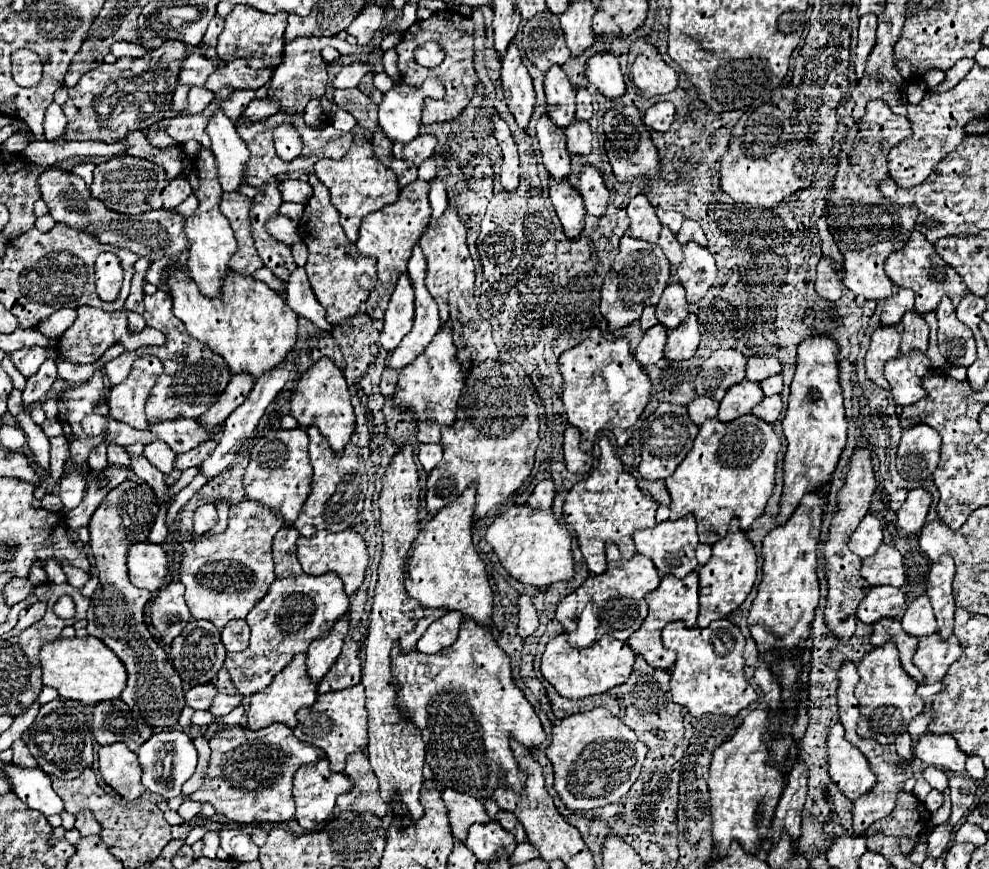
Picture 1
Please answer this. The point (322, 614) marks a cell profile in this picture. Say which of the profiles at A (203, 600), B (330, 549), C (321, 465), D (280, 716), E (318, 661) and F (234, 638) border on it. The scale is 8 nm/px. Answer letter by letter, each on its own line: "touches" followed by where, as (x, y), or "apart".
A: touches (273, 571)
B: touches (319, 574)
C: touches (296, 529)
D: touches (276, 674)
E: touches (327, 634)
F: touches (249, 639)

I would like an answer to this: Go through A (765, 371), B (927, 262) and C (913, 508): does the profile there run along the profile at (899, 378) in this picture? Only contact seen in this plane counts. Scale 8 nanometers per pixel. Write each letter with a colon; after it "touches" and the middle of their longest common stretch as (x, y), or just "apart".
A: apart
B: apart
C: apart

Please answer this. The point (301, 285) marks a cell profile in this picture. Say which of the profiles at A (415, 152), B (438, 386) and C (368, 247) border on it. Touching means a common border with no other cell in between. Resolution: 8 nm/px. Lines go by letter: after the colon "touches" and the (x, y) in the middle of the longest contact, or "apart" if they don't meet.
A: apart
B: apart
C: apart

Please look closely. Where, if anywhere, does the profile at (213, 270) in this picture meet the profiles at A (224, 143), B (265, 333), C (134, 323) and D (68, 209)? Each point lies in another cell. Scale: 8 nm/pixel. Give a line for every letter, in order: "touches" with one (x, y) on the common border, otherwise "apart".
A: touches (216, 169)
B: touches (202, 292)
C: apart
D: touches (185, 234)

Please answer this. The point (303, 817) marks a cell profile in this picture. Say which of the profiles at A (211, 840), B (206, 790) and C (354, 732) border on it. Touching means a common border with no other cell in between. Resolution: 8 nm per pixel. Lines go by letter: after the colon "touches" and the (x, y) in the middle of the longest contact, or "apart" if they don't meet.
A: apart
B: touches (292, 782)
C: touches (330, 769)

